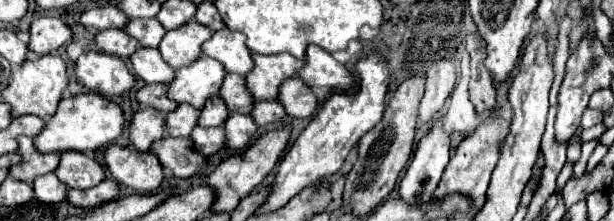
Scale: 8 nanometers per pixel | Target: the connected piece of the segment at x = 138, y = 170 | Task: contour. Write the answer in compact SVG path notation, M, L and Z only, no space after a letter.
M110 145L104 159L112 177L122 185L132 187L136 193L154 193L164 181L162 165L154 153Z

